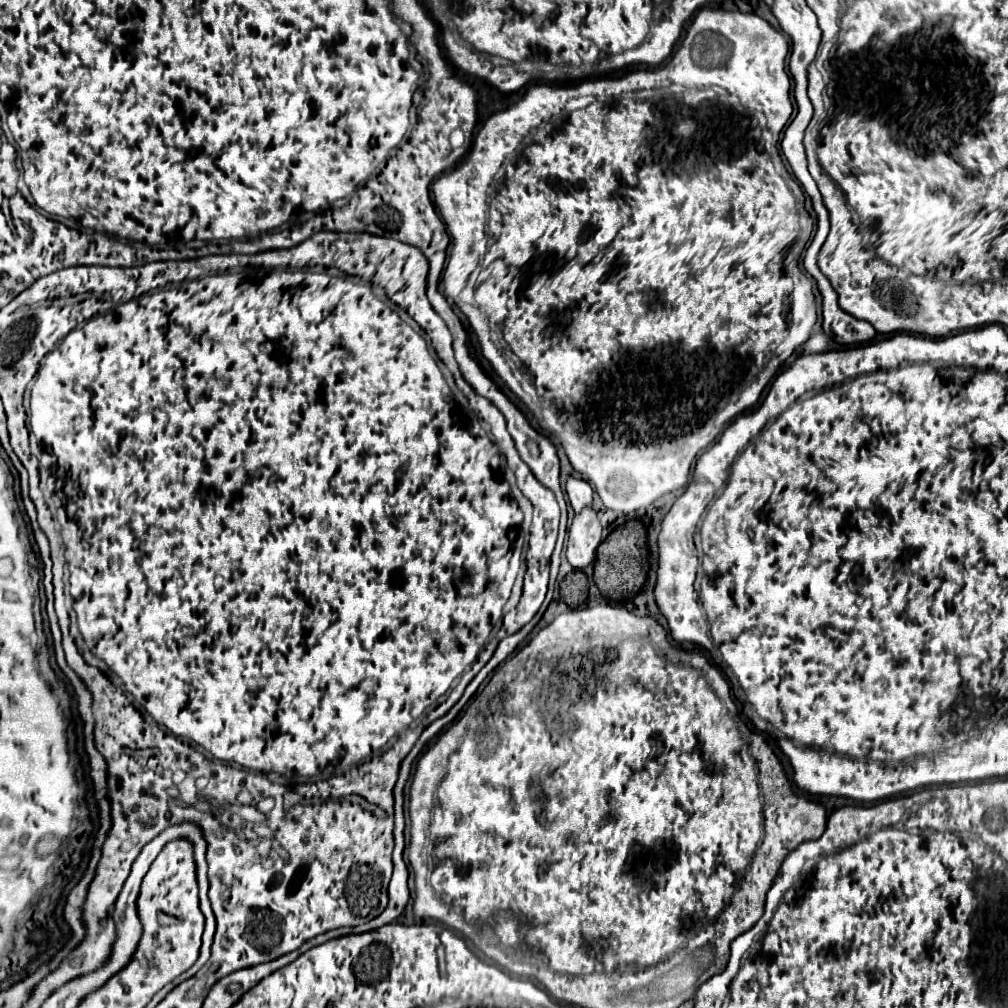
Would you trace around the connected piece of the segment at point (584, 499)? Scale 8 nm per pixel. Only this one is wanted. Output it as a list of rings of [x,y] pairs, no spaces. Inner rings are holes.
[[[568,476],[568,480],[566,480],[566,494],[568,494],[570,506],[572,506],[574,512],[580,512],[584,506],[592,504],[592,488],[582,478]]]

